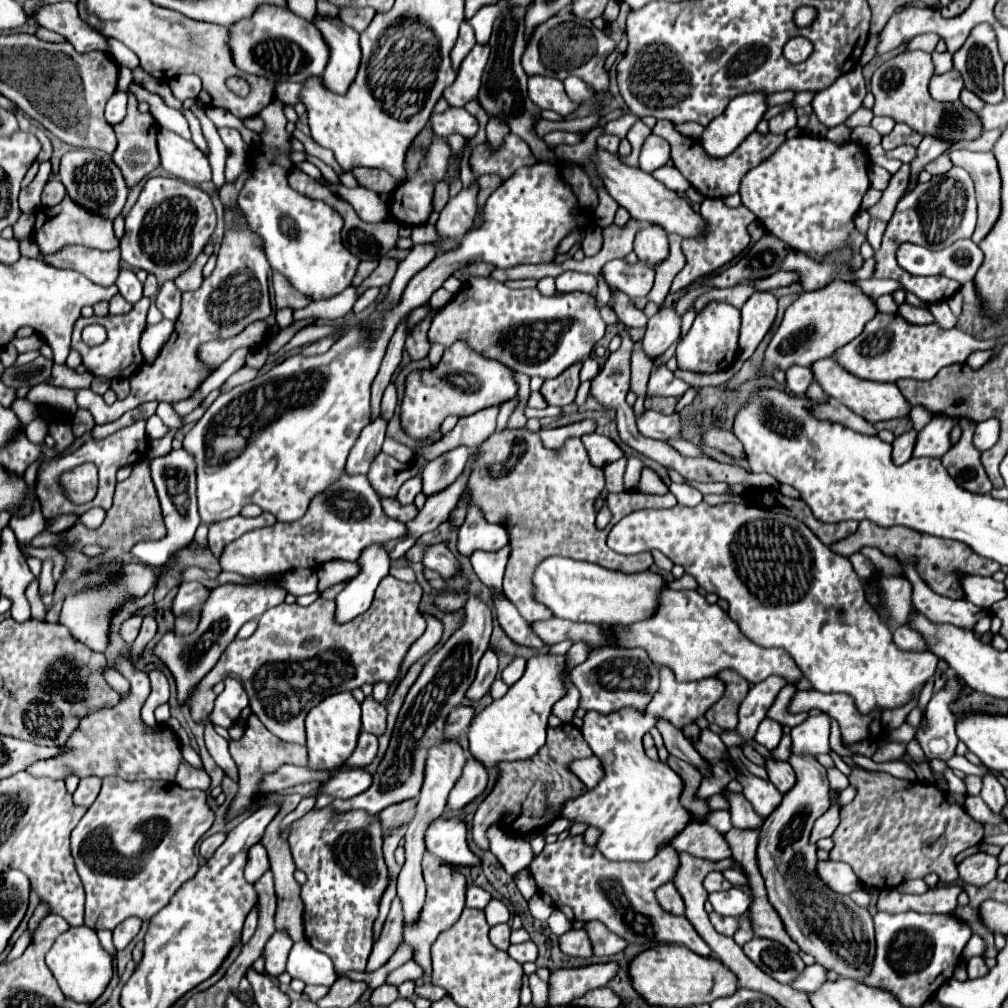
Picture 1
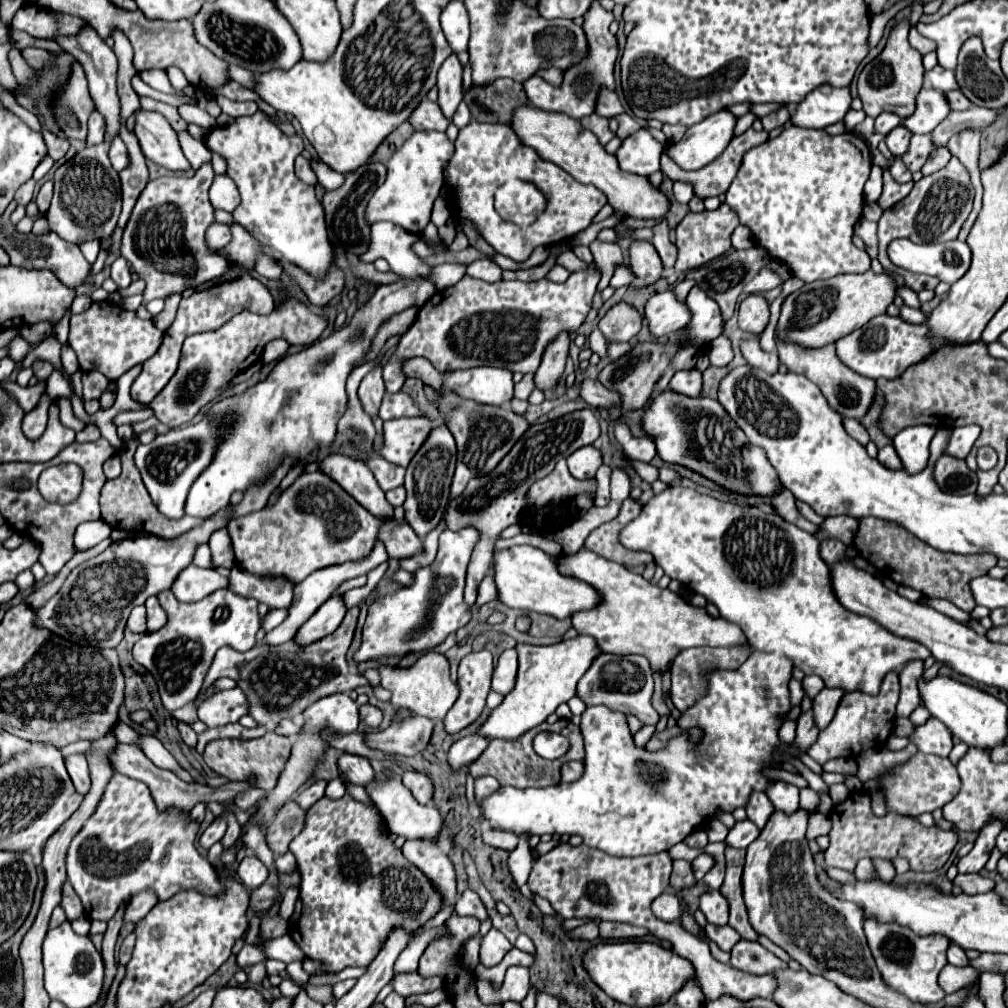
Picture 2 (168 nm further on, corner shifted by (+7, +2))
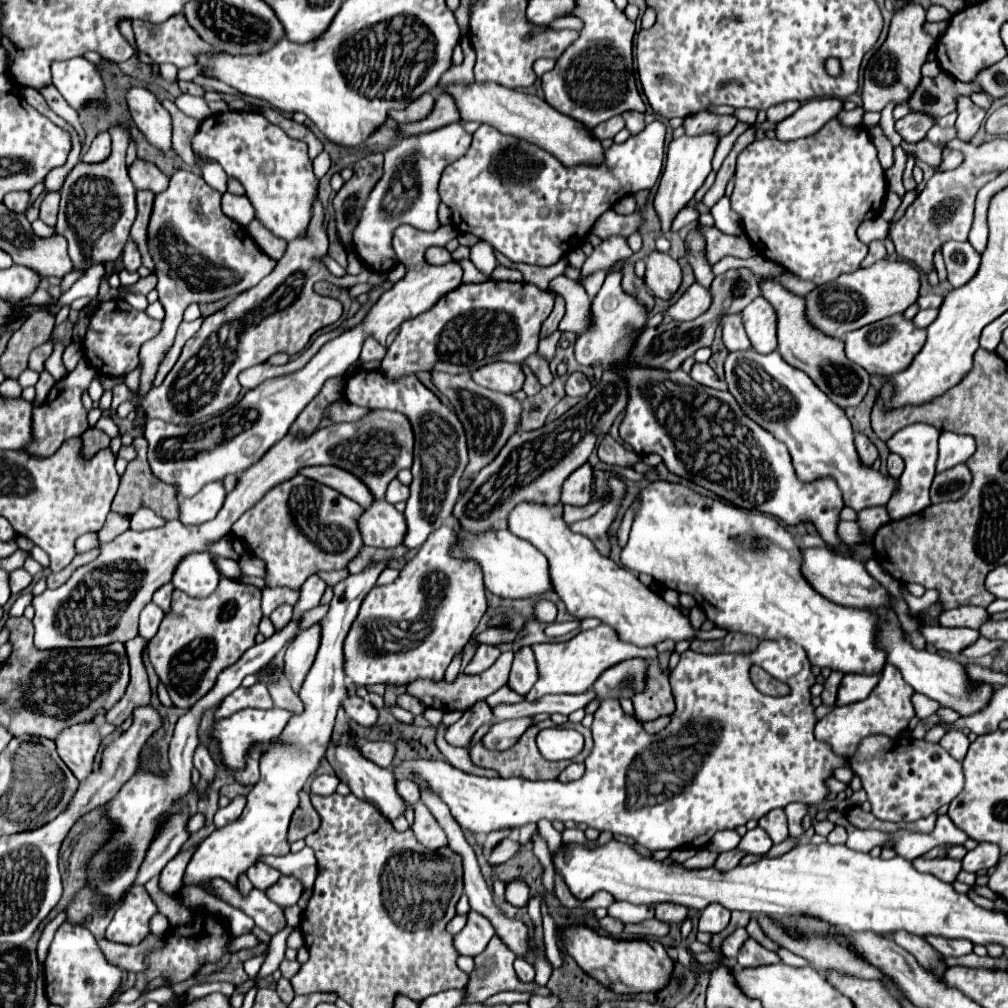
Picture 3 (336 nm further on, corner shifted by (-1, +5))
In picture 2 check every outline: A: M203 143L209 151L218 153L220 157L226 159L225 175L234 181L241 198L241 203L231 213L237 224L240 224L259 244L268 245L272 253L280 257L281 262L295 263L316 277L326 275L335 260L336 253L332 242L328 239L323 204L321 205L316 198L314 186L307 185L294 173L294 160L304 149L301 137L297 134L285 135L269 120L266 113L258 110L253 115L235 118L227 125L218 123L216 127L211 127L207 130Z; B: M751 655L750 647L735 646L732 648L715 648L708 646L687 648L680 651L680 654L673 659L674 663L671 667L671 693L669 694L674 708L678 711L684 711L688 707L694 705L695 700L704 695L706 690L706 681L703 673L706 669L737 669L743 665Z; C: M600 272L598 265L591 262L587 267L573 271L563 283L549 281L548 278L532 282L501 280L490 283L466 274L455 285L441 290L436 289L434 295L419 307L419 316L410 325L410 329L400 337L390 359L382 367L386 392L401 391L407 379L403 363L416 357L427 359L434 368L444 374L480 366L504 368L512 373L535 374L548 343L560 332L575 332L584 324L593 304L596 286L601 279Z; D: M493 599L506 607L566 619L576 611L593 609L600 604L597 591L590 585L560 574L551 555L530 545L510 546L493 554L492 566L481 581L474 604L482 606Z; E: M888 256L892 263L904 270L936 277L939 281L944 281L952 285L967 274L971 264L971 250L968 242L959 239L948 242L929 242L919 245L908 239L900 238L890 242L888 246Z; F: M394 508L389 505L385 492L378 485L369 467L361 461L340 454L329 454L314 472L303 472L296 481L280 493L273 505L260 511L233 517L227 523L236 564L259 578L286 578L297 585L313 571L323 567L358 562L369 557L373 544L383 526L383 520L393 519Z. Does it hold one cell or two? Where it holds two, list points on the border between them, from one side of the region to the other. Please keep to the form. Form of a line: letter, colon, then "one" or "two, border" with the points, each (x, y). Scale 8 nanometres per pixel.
A: one
B: one
C: one
D: two, border (491, 568), (494, 583), (497, 598)
E: one
F: two, border (317, 470), (322, 471), (339, 484), (359, 504), (382, 520)

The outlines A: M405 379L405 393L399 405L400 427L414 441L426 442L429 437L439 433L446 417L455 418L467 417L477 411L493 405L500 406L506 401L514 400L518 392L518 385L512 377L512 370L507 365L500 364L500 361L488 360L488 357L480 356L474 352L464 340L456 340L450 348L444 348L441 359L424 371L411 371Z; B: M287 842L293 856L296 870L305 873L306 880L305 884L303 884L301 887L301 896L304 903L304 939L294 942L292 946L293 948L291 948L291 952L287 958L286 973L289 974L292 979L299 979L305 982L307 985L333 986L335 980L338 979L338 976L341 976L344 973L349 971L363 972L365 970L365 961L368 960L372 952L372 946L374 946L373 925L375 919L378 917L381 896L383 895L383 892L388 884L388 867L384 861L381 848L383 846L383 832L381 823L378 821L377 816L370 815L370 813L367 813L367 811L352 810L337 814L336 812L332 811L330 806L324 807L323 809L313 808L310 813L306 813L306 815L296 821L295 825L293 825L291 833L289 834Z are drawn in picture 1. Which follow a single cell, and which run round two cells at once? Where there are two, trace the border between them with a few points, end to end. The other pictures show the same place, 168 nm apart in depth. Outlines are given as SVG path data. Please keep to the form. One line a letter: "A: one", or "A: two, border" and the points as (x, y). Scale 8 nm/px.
A: one
B: two, border (304, 939), (330, 959), (337, 976)

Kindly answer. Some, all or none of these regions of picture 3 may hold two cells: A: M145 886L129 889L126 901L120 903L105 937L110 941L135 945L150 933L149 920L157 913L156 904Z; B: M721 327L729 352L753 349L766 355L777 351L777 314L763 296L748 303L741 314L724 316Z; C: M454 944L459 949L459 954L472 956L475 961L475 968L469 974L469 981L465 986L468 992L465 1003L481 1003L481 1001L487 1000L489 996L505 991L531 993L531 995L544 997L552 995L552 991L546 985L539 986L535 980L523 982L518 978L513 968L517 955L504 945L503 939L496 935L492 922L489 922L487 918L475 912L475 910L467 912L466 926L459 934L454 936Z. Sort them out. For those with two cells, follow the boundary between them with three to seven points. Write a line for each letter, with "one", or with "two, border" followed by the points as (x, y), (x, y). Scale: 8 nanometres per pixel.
A: one
B: two, border (741, 314), (743, 327), (753, 348)
C: two, border (495, 935), (489, 940), (483, 950), (473, 957)

